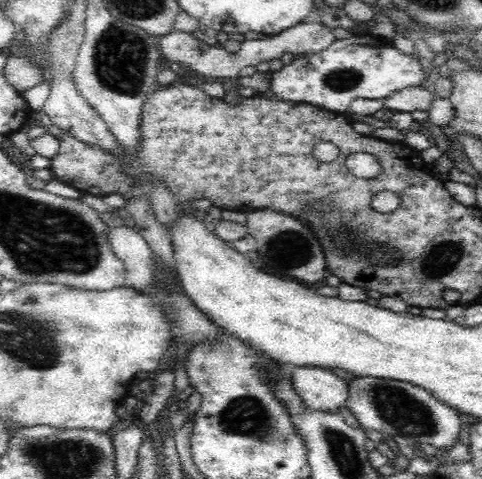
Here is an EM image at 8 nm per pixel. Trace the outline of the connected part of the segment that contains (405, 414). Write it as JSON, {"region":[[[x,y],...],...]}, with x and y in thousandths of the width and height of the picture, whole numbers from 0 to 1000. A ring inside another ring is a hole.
{"region":[[[734,785],[720,800],[722,841],[749,896],[784,900],[797,914],[838,916],[851,925],[898,929],[915,944],[934,937],[954,912],[950,858],[907,835],[886,812],[836,795]]]}

